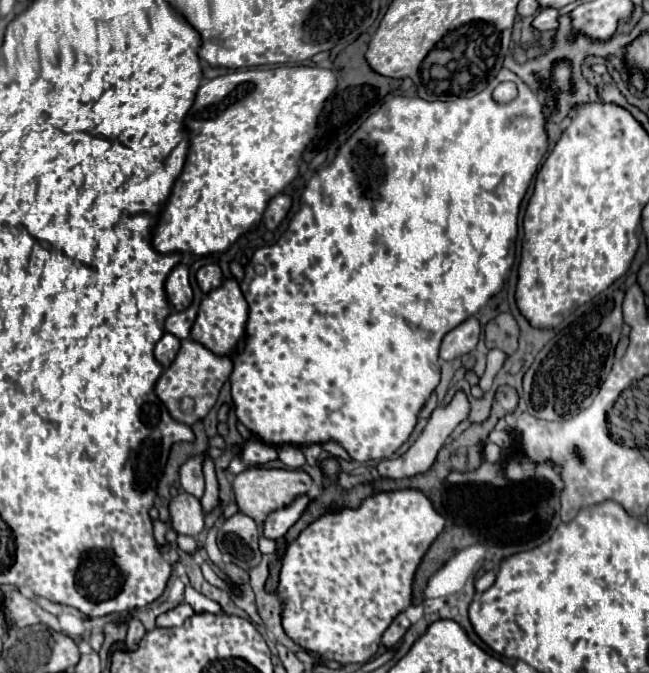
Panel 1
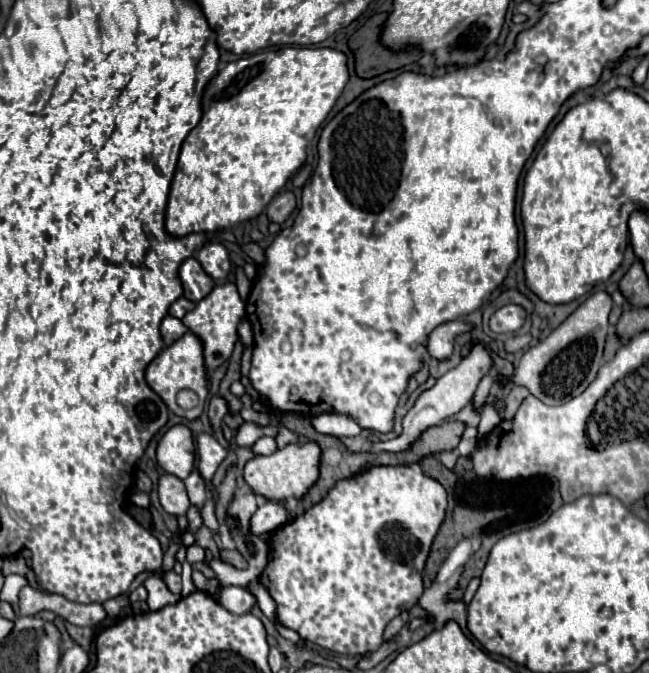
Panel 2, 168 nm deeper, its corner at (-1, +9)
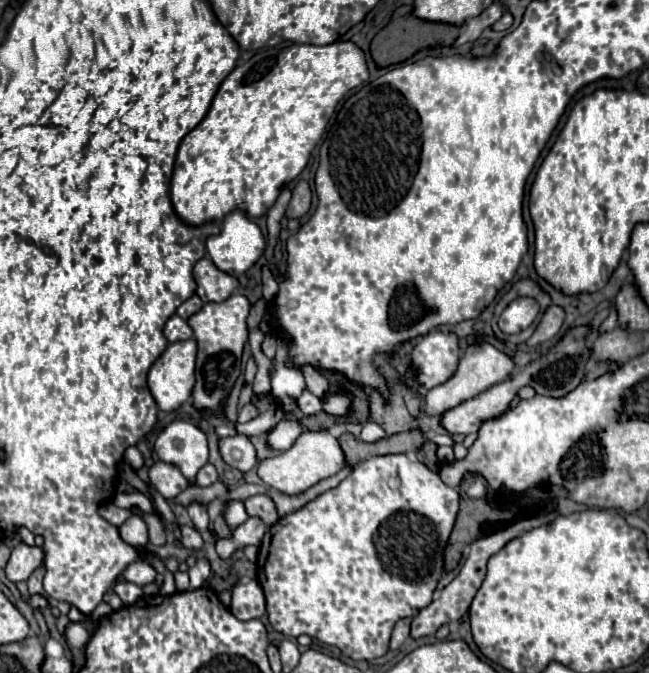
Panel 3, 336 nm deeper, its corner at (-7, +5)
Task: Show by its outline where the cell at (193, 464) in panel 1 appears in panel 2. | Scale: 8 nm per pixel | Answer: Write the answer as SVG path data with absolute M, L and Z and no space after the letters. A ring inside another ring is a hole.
M194 470L186 480L186 492L188 492L188 498L190 498L190 504L196 506L196 508L202 508L204 506L204 500L206 500L206 490L204 490L204 480L200 478L198 470Z

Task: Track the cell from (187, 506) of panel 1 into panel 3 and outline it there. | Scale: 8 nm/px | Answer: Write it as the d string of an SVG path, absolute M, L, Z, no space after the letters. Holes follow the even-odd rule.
M156 462L150 468L150 480L166 500L174 500L180 492L184 492L184 488L190 486L188 480L182 476L182 472L166 462Z

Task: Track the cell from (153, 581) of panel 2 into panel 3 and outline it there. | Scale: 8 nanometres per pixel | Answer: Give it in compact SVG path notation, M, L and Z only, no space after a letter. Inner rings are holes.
M134 562L124 570L124 580L134 582L136 586L152 584L156 578L156 570L148 562Z

